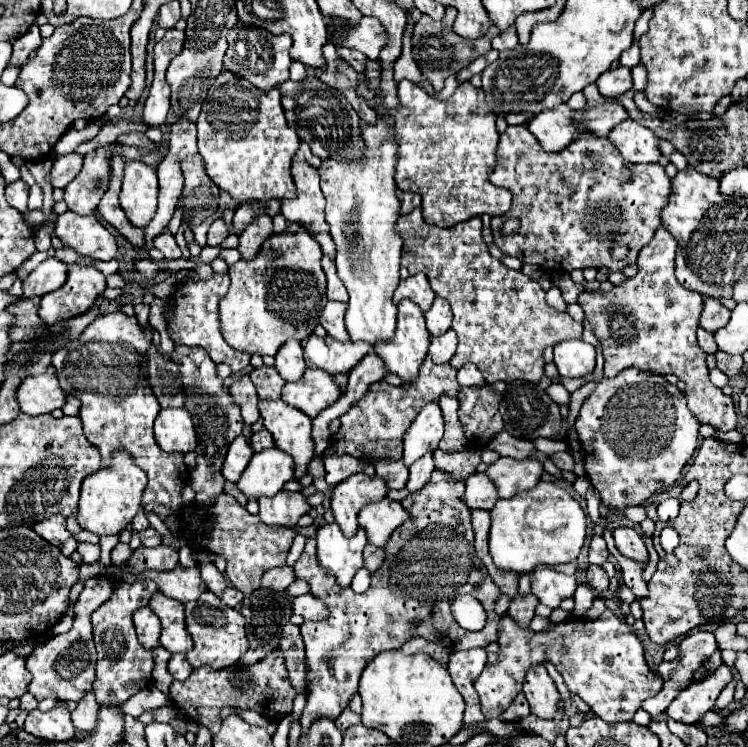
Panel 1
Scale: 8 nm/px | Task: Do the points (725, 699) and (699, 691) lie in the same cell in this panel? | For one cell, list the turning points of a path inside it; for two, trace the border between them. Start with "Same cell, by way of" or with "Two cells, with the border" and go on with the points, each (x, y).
Two cells, with the border (713, 710), (715, 701), (732, 681), (732, 678), (735, 677)

